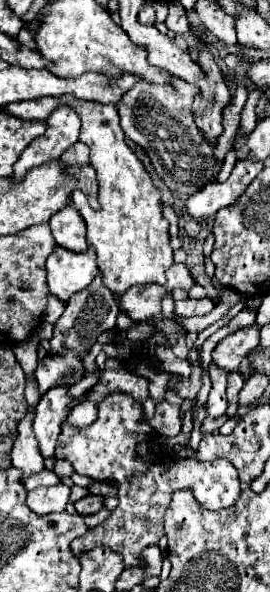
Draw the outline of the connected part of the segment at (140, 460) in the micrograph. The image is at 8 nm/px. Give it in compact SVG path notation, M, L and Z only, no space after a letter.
M113 392L105 402L101 400L101 404L97 404L97 420L93 424L85 428L71 426L67 420L61 424L55 458L69 460L75 472L81 476L115 484L119 500L117 508L103 524L87 530L85 536L73 540L69 548L77 558L81 552L87 552L87 544L89 548L105 544L121 554L125 568L141 566L141 552L147 546L157 544L165 534L163 514L177 490L191 490L193 498L209 510L229 508L239 498L239 476L229 460L199 462L193 458L179 458L169 450L153 450L159 444L157 434L145 420L147 416L141 402L125 396L125 392Z

